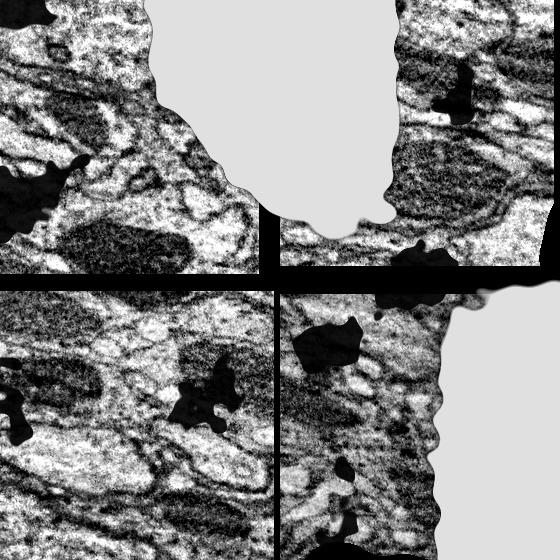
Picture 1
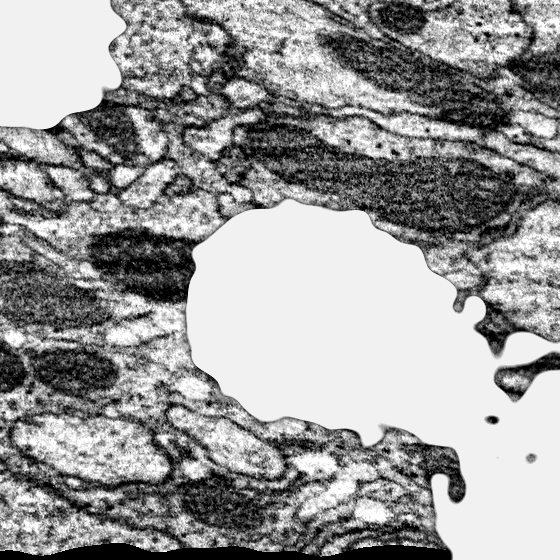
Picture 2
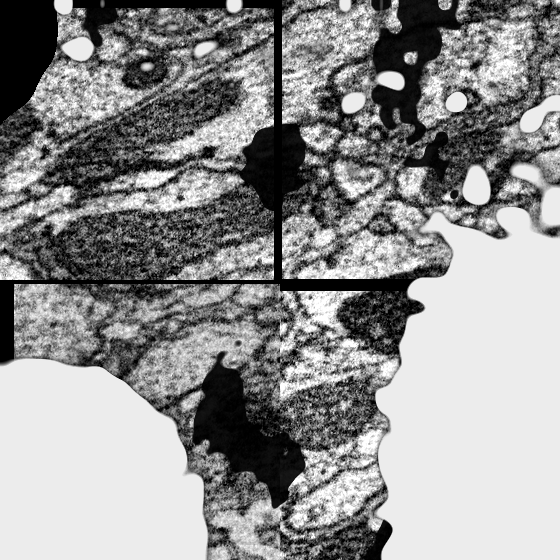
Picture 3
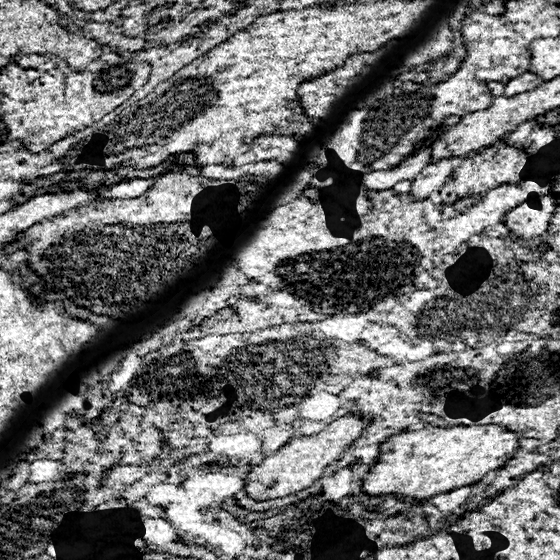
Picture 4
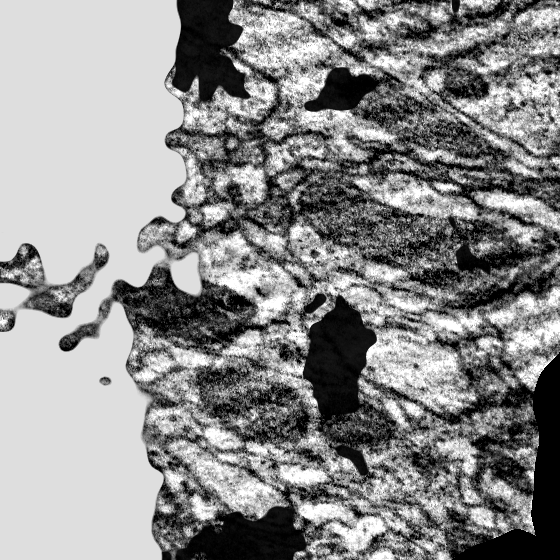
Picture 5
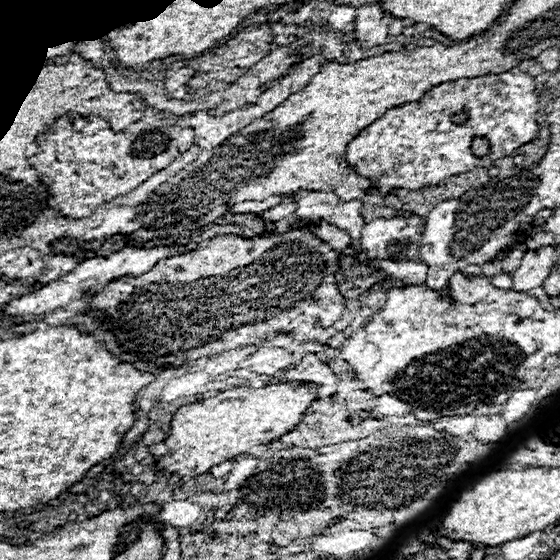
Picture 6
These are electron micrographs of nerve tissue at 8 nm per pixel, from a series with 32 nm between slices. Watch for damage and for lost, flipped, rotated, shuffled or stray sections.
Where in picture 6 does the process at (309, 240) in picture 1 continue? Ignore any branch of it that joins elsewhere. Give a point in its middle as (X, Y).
(266, 362)

